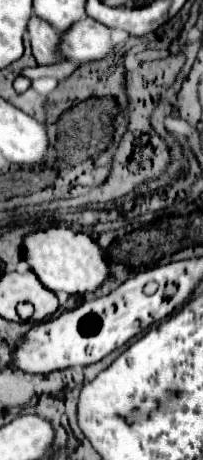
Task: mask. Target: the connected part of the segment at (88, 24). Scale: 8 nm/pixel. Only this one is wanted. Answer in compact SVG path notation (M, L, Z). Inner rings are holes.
M91 18L75 22L59 38L61 42L57 48L65 60L79 60L79 62L101 60L115 48L111 40L111 30L107 30L103 24Z

